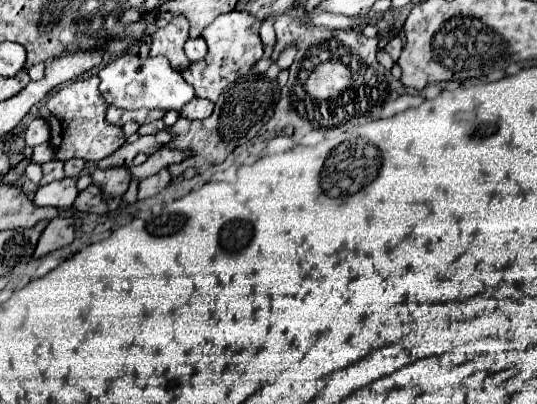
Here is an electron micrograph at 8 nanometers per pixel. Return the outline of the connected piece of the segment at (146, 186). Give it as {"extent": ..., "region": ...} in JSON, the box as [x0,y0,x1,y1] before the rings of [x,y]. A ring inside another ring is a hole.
{"extent":[138,168,170,200],"region":[[[162,168],[158,174],[150,176],[150,178],[144,178],[140,182],[140,190],[138,190],[138,198],[144,200],[144,198],[150,198],[154,194],[158,194],[168,182],[170,182],[170,170],[168,168]]]}

